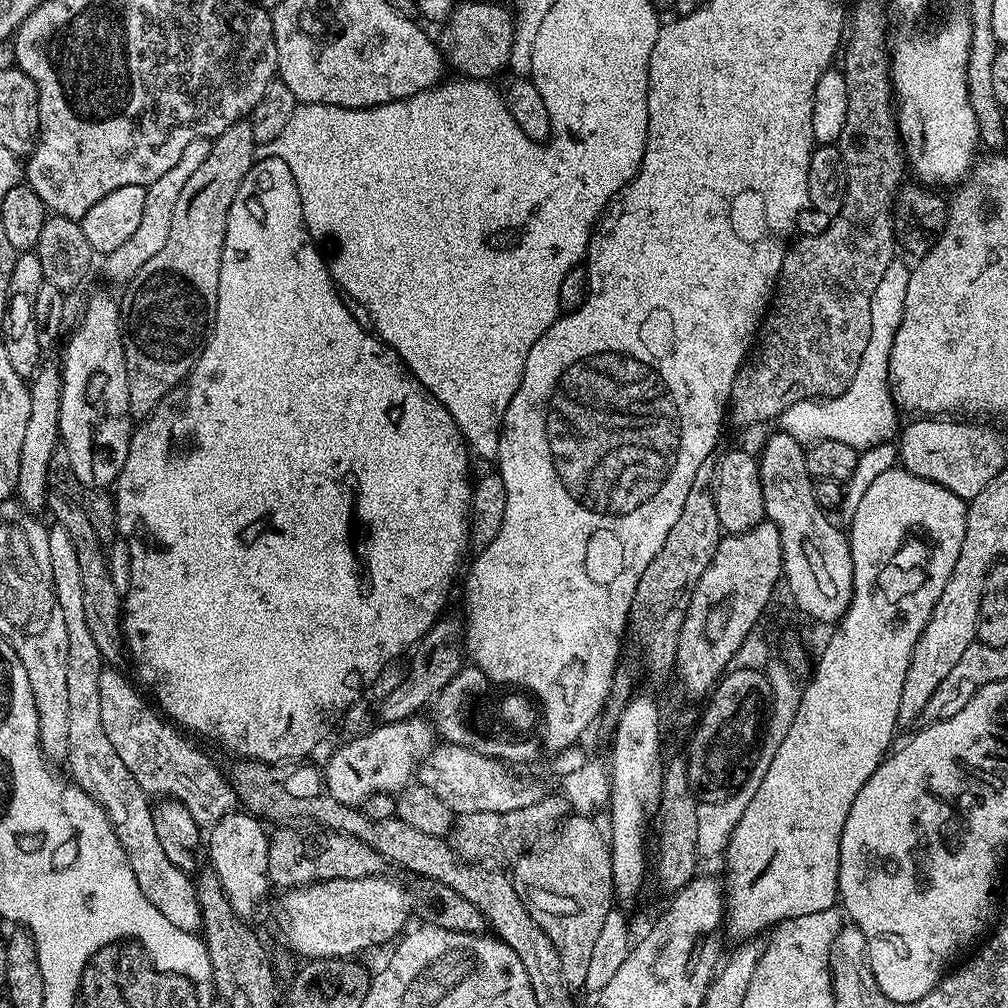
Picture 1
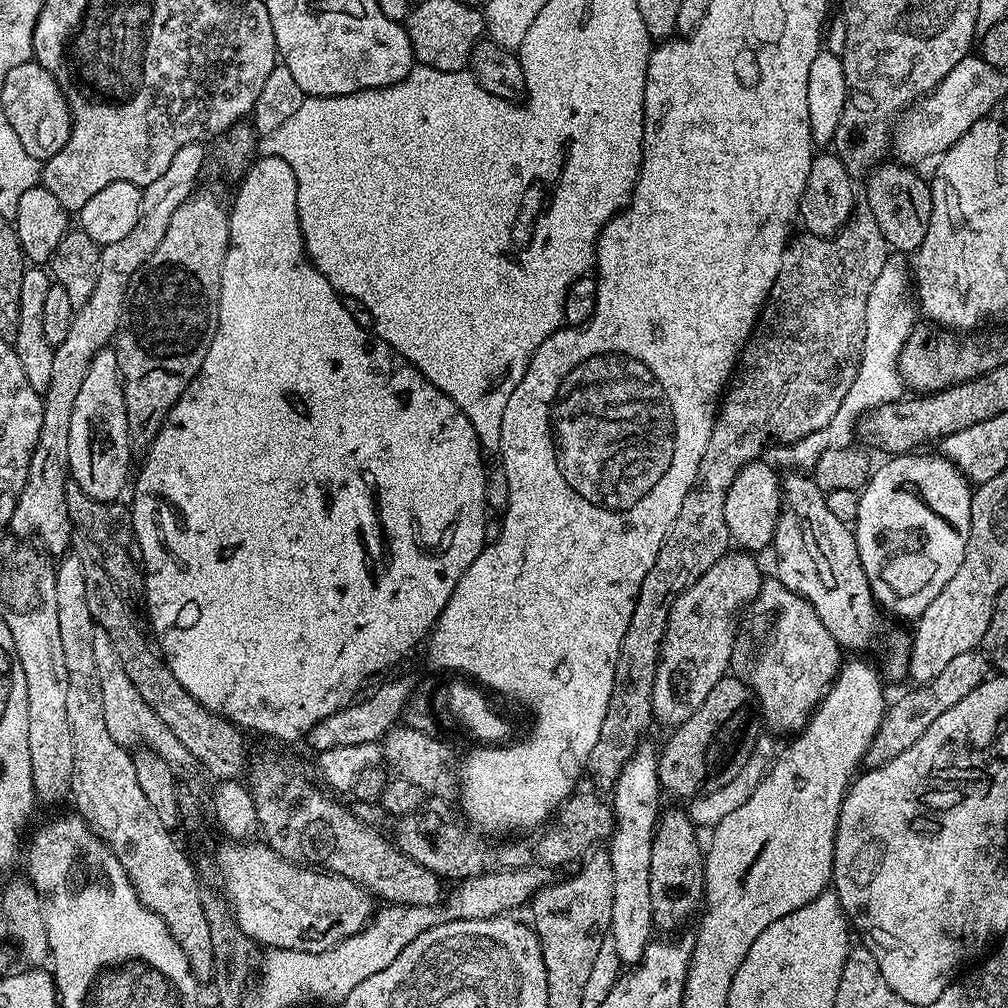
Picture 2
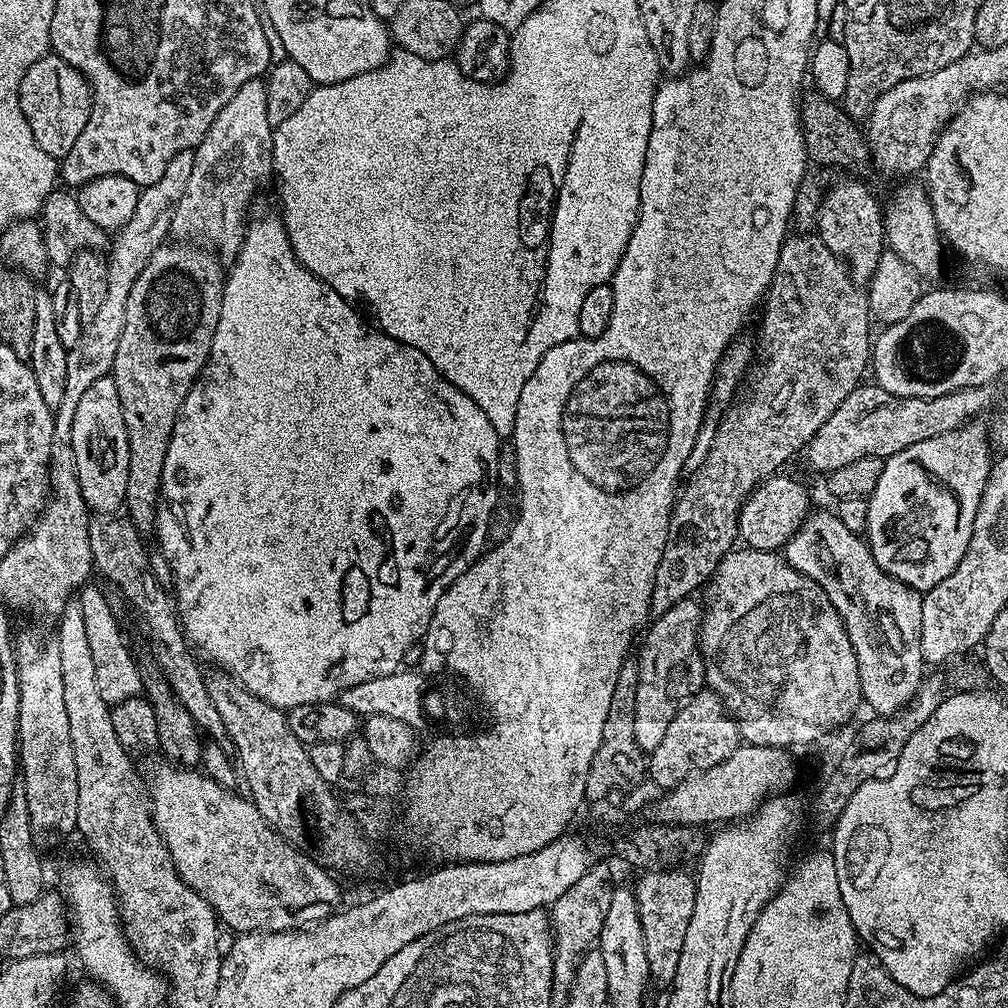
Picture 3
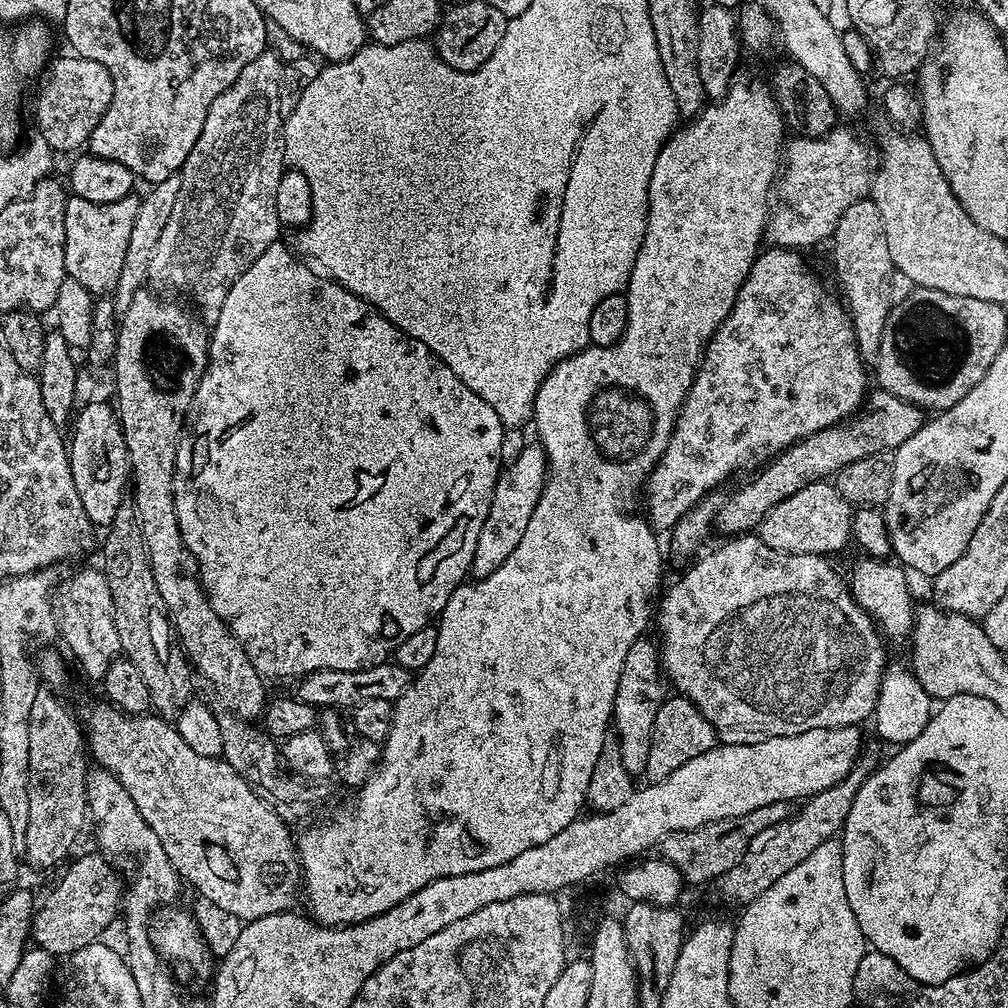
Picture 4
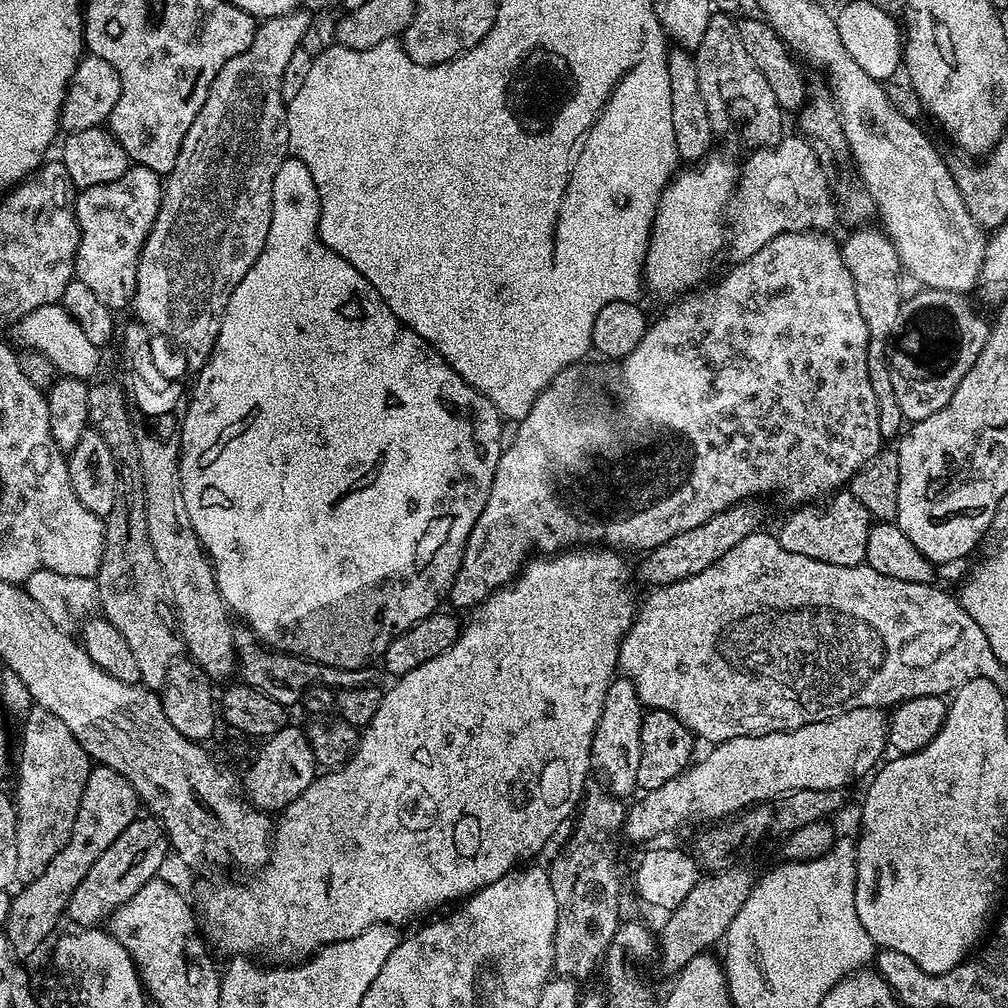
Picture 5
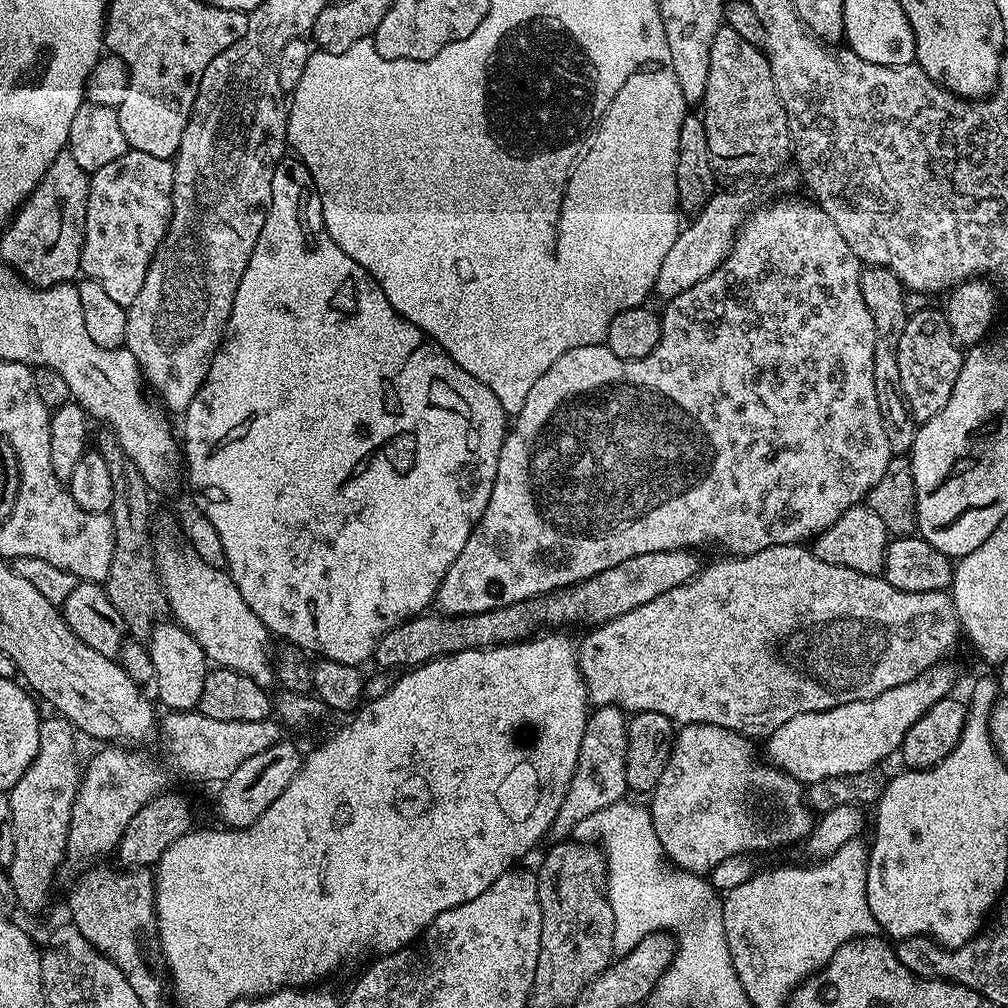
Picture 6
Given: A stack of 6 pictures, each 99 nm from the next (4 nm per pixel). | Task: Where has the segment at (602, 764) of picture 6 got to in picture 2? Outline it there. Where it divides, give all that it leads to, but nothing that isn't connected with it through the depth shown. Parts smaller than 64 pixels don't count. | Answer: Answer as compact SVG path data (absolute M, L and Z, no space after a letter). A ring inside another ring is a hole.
M744 550L725 552L702 578L698 578L689 588L679 593L674 606L668 615L664 627L664 637L660 643L660 660L656 663L654 686L652 687L652 714L657 721L675 726L686 722L702 702L706 702L706 694L714 690L714 686L729 671L732 661L732 646L736 641L738 617L742 609L751 604L752 599L760 592L762 575L756 565L757 557Z

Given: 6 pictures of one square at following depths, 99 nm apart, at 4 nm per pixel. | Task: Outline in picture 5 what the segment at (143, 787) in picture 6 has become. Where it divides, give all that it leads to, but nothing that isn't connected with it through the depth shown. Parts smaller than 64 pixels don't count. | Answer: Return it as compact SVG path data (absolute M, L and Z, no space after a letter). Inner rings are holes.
M96 764L90 770L90 774L86 778L86 786L82 790L82 802L78 802L78 818L74 818L74 830L70 830L70 838L66 842L66 846L62 846L62 850L58 850L58 854L54 854L53 860L37 879L25 883L21 887L23 889L12 896L10 914L4 925L4 935L17 957L25 958L24 956L34 953L51 934L58 920L63 919L74 890L78 888L82 879L86 878L90 866L94 866L94 862L98 862L100 855L110 847L110 842L114 842L114 838L118 838L118 834L122 834L122 830L126 830L126 826L130 826L130 822L134 822L138 818L136 808L138 809L138 801L134 786L130 786L126 782L126 778L122 778L122 774L110 770L104 764Z

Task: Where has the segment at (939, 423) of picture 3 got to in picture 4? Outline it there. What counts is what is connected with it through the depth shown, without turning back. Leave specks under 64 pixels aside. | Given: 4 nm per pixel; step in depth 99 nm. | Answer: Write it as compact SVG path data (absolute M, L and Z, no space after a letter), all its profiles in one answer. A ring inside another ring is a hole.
M883 390L869 391L860 411L851 422L835 424L826 430L810 434L797 444L791 444L785 452L765 463L761 467L765 468L745 488L738 489L727 499L724 498L720 511L716 514L715 531L721 532L721 537L731 538L759 529L762 518L766 518L766 514L770 514L770 510L774 510L778 502L790 498L790 494L798 494L798 490L806 490L806 486L819 480L835 477L837 472L850 466L850 462L858 462L858 458L888 450L884 448L900 448L906 438L914 438L914 434L918 434L925 419L925 409L916 404Z

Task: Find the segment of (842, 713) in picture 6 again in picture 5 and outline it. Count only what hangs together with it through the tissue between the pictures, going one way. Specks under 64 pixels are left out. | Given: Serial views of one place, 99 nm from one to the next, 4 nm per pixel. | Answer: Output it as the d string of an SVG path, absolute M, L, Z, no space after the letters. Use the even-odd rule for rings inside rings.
M859 708L846 714L838 714L829 720L802 726L798 730L730 738L726 742L709 747L709 752L701 760L699 757L680 775L670 778L666 786L658 786L658 790L644 792L641 800L633 808L627 809L622 827L623 835L628 835L632 840L652 840L663 832L674 831L679 824L684 824L687 820L720 822L733 814L744 812L757 802L770 801L786 792L847 789L848 784L854 783L859 776L867 777L881 763L880 755L883 754L884 748L889 747L888 721L889 717L883 708Z

